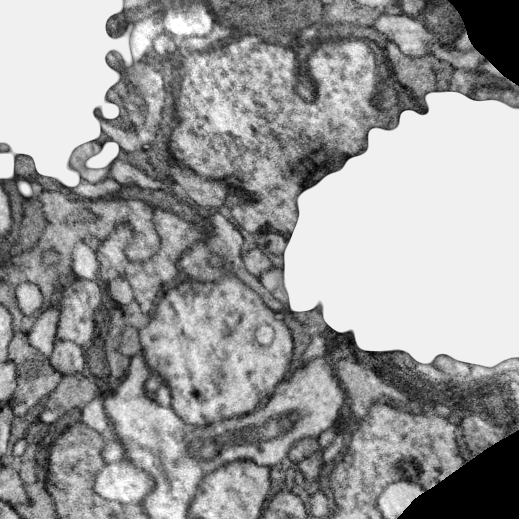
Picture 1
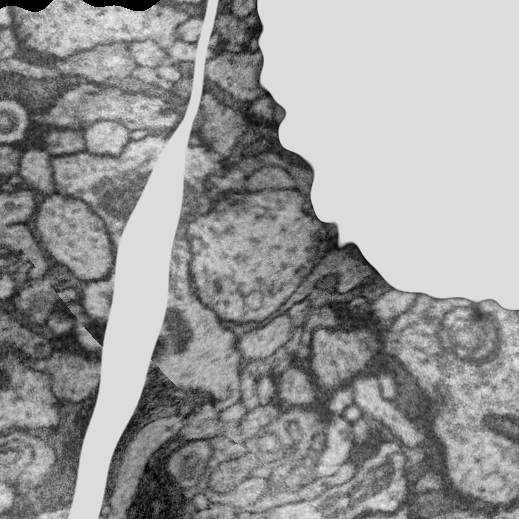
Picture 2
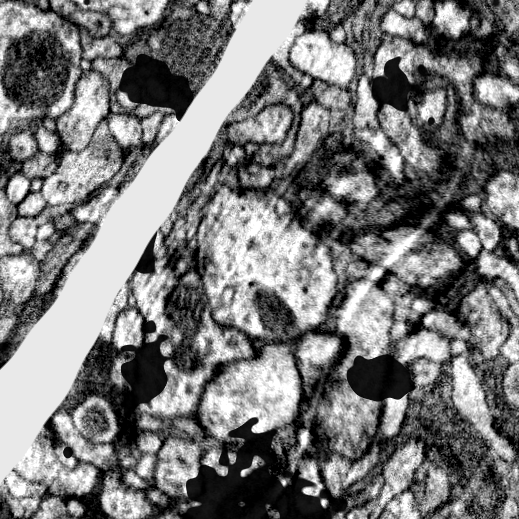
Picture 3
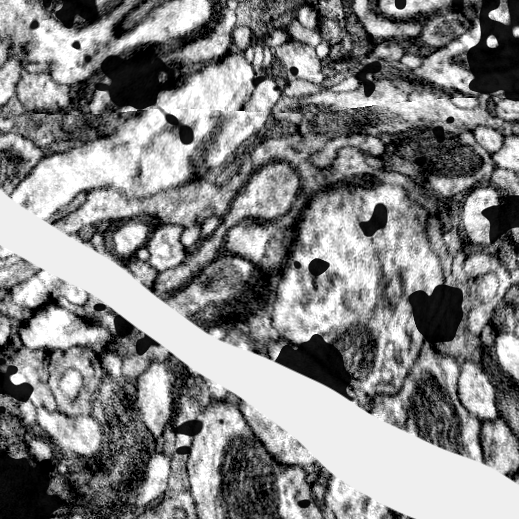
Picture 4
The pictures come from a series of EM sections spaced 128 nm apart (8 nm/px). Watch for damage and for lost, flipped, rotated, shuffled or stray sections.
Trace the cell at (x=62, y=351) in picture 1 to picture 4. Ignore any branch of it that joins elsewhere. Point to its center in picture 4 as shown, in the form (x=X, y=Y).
(x=487, y=137)

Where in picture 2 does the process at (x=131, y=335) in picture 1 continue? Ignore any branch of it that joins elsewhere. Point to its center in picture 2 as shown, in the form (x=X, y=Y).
(x=273, y=177)

